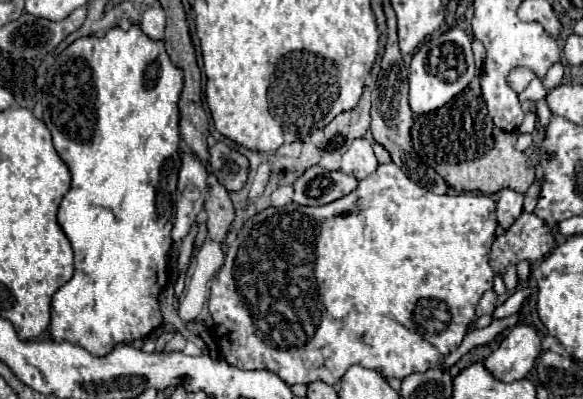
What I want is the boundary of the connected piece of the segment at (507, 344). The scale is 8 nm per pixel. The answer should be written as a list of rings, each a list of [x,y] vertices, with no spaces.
[[[516,325],[500,347],[484,361],[486,369],[504,383],[524,379],[542,353],[538,331],[532,325]]]

